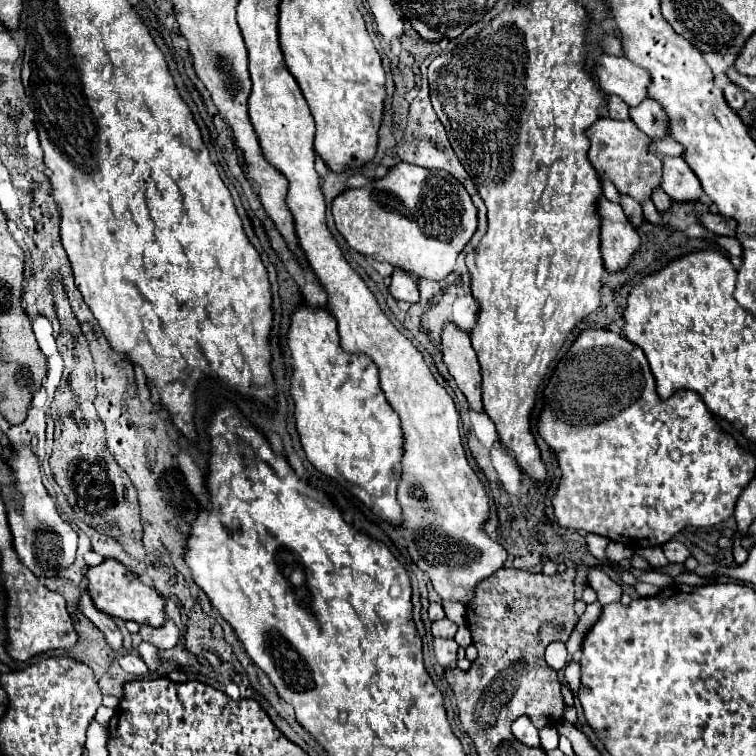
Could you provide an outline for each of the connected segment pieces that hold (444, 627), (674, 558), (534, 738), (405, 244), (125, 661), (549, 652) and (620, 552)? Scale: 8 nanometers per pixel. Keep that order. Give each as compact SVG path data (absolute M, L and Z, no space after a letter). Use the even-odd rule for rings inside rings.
M447 617L445 619L439 619L439 621L433 621L431 625L431 633L433 637L445 637L445 639L453 639L457 631L457 625L453 621L449 621Z
M669 541L661 549L663 549L665 557L669 559L669 563L685 563L689 557L687 547L683 543L677 543L677 541Z
M519 717L519 719L515 719L511 729L513 729L513 735L515 735L521 743L525 743L525 745L529 745L529 747L539 747L539 735L537 735L537 729L535 729L535 725L531 723L529 717Z
M399 163L383 179L341 193L333 201L333 219L337 231L357 253L391 263L415 277L439 281L453 271L457 255L473 237L477 207L451 173Z
M127 653L119 659L119 665L123 671L127 673L133 673L133 675L145 675L149 669L147 665L143 663L143 659L137 655L137 653Z
M561 641L551 643L551 645L545 649L545 661L547 661L549 667L553 667L555 671L563 669L563 667L567 665L567 661L569 661L569 653L567 653L567 649L565 649L565 643L561 643Z
M610 541L606 550L607 557L611 561L619 563L623 559L628 559L634 554L634 550L622 543Z

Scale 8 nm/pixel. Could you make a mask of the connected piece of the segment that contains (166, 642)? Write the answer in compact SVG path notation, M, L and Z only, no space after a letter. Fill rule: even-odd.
M167 619L165 625L161 625L161 627L141 625L139 635L143 637L143 641L153 643L157 649L171 649L179 641L179 629L171 619Z

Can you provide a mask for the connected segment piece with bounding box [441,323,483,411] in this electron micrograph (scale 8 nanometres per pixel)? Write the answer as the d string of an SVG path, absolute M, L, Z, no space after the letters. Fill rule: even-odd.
M445 323L441 331L441 353L449 375L455 379L469 405L481 411L481 365L471 347L469 335L455 323Z

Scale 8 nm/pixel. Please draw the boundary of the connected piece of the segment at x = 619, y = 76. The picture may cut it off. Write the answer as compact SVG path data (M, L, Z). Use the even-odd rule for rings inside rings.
M603 55L595 65L595 75L605 93L619 95L629 107L647 99L651 77L643 67L633 65L627 57Z

